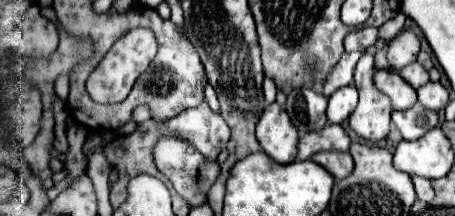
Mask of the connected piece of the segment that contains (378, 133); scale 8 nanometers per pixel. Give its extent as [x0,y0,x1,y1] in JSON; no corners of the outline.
[348,54,392,142]

